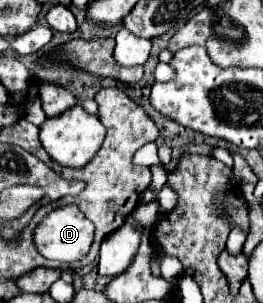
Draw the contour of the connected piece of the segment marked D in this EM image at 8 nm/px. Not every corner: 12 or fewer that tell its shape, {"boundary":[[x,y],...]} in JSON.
{"boundary":[[74,204],[50,210],[34,230],[48,260],[82,260],[94,224]]}

